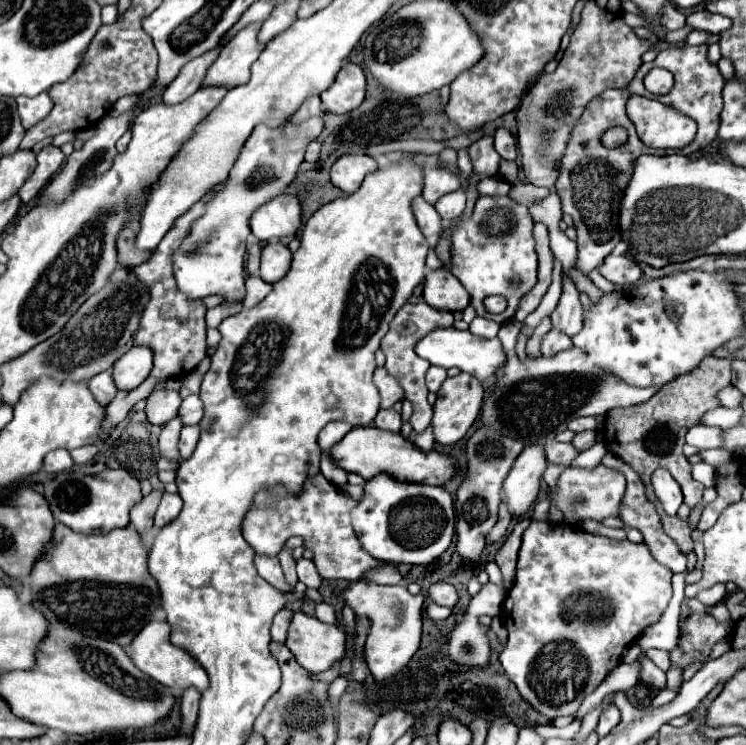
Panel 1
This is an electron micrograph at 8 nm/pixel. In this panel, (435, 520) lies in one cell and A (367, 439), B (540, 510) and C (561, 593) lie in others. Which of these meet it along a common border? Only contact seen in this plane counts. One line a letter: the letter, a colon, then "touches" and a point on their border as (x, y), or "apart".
A: touches (404, 481)
B: apart
C: apart

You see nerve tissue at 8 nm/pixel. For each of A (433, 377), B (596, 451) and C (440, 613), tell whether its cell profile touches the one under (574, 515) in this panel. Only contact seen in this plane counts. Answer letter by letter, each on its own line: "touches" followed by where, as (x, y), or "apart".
A: apart
B: touches (585, 467)
C: apart

